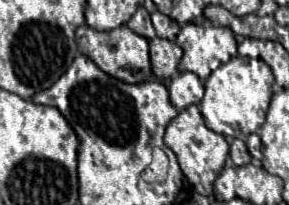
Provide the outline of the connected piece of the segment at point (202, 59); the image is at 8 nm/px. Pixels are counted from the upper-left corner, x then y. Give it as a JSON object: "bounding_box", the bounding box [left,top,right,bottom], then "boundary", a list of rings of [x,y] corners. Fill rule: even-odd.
{"bounding_box":[175,19,237,81],"boundary":[[[207,19],[202,23],[183,25],[175,41],[183,49],[179,71],[191,71],[201,81],[205,81],[221,63],[227,63],[237,55],[233,31],[229,27],[215,27]]]}

